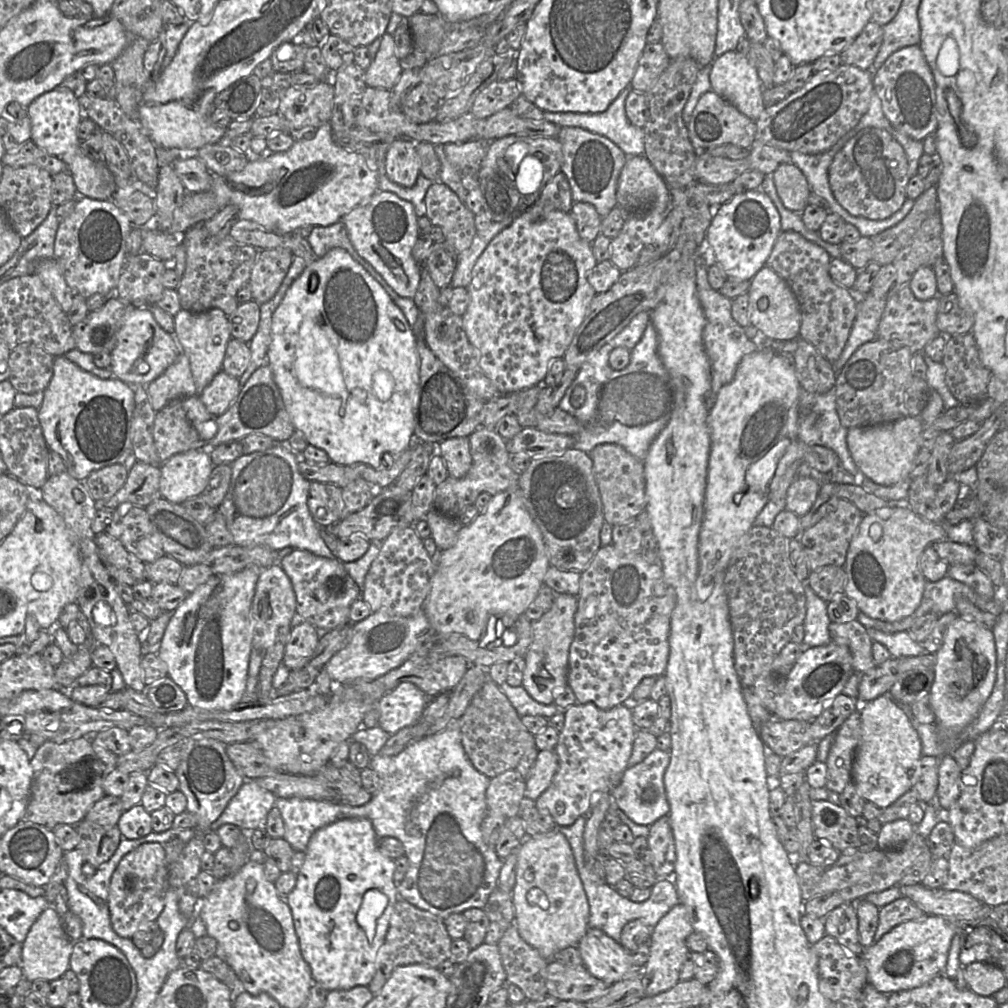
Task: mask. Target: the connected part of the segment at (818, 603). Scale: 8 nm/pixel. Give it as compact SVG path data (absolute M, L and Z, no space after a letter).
M807 579L802 581L806 597L806 614L803 621L804 643L811 647L827 645L831 642L827 612L827 602L816 595Z

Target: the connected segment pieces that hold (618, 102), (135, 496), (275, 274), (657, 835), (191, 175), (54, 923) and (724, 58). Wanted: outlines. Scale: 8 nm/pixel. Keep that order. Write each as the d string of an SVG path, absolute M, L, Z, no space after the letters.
M631 84L601 113L544 112L544 120L560 127L579 127L602 135L615 143L628 157L644 155L644 130L632 125L625 112Z
M136 462L129 471L124 486L107 500L95 501L96 509L116 509L120 504L129 502L146 507L161 497L160 466Z
M288 248L260 250L251 271L252 299L259 305L272 299L281 286L293 260Z
M669 815L660 817L649 827L648 848L653 854L652 866L658 878L672 878L676 860L674 836Z
M199 158L177 159L172 166L188 193L209 191L212 173Z
M48 907L32 925L22 943L20 968L23 972L23 978L31 982L37 979L53 981L63 978L66 971L70 969L70 957L74 943L64 930L61 916L53 907Z
M737 50L728 51L714 59L710 81L715 93L755 122L766 108L758 72L748 56Z

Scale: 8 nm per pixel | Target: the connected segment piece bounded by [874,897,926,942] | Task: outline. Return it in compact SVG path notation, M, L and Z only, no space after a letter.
M901 897L880 908L874 941L879 941L895 926L910 920L917 920L926 914L908 897Z

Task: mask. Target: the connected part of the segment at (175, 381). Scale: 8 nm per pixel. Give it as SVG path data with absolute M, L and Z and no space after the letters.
M180 351L175 361L147 386L147 392L155 412L175 399L198 395L188 357Z

